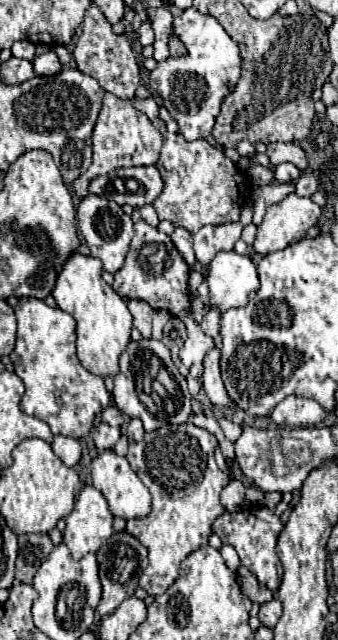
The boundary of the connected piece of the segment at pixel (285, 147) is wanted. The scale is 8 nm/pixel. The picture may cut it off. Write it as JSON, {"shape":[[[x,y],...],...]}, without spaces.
{"shape":[[[276,142],[276,144],[268,144],[266,156],[270,158],[272,166],[278,166],[282,162],[292,162],[298,166],[298,170],[306,170],[308,168],[308,160],[306,160],[306,152],[298,146],[298,144],[284,144],[284,142]]]}

